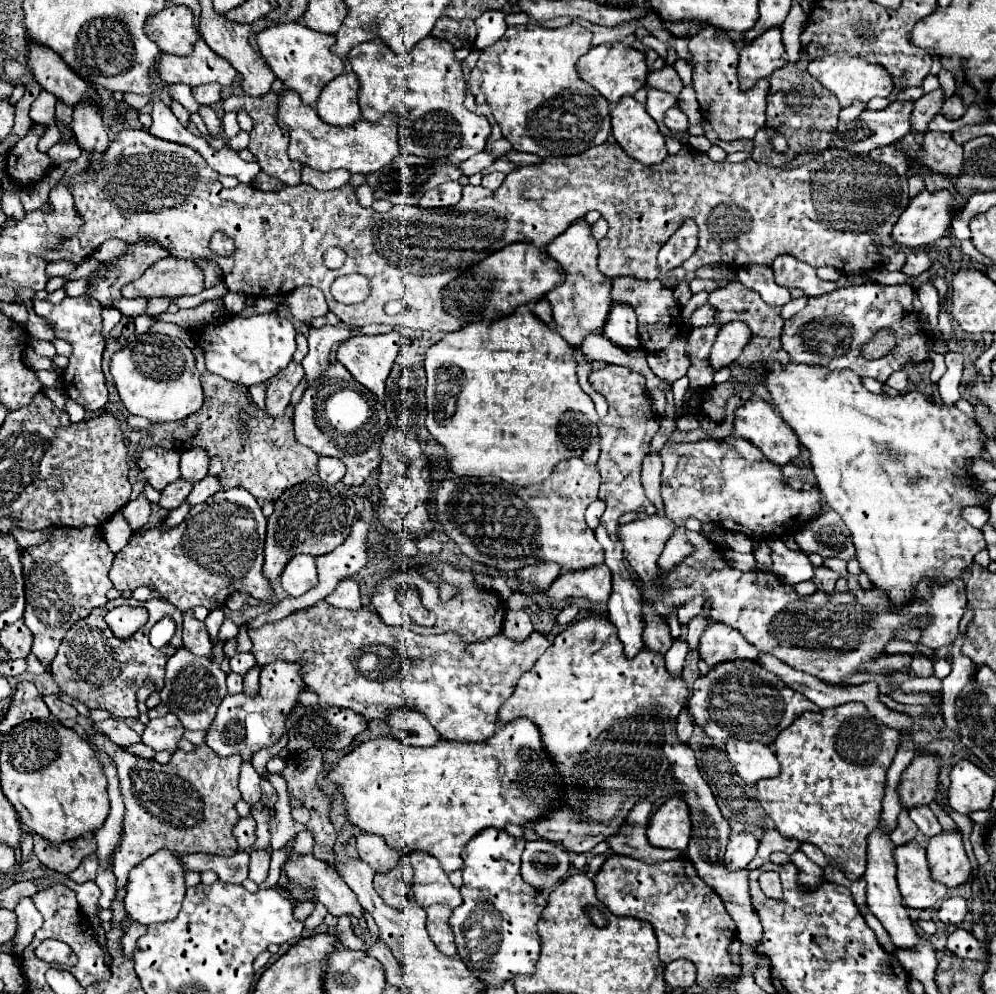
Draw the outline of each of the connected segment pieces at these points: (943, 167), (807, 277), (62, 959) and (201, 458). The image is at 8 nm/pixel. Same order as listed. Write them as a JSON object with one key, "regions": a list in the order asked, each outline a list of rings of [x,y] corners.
{"regions":[[[[925,132],[921,162],[937,174],[955,176],[963,170],[963,148],[947,132]]],[[[779,256],[773,262],[773,274],[775,282],[785,288],[801,288],[805,296],[819,296],[823,292],[833,292],[837,286],[833,282],[825,282],[815,274],[815,268],[811,268],[805,262],[799,262],[791,256]]],[[[57,940],[41,942],[37,946],[37,958],[43,962],[59,962],[59,964],[67,964],[67,966],[77,964],[77,956],[63,942],[57,942]]],[[[187,450],[181,454],[181,462],[179,462],[179,470],[181,470],[181,478],[189,480],[189,482],[199,482],[207,476],[207,468],[209,468],[209,456],[199,450]]]]}

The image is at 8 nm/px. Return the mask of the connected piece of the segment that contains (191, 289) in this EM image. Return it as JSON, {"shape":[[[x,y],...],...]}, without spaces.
{"shape":[[[167,256],[153,262],[141,278],[121,288],[123,298],[153,298],[153,296],[187,296],[203,290],[203,270],[193,260]]]}

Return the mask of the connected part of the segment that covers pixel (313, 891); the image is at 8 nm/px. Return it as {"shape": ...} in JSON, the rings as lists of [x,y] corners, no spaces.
{"shape":[[[291,850],[291,858],[289,858],[289,862],[285,862],[285,868],[287,868],[287,878],[289,878],[289,888],[291,888],[289,900],[307,902],[307,900],[317,898],[327,908],[327,912],[331,916],[341,918],[341,916],[349,914],[349,916],[355,916],[355,918],[363,918],[363,908],[357,902],[357,896],[353,894],[353,890],[349,890],[349,886],[337,874],[337,870],[333,870],[329,864],[325,864],[321,860],[315,860],[311,854],[297,856]]]}

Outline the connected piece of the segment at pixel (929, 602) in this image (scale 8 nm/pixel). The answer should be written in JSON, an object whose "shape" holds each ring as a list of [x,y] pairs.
{"shape":[[[689,532],[689,540],[695,546],[695,554],[665,578],[667,594],[653,598],[655,612],[667,620],[673,608],[679,608],[695,596],[703,596],[705,602],[709,600],[709,616],[715,622],[739,630],[759,652],[777,656],[791,668],[813,674],[827,684],[841,684],[841,678],[857,674],[863,662],[883,656],[881,650],[893,638],[893,630],[925,614],[931,616],[931,622],[923,628],[923,644],[929,648],[947,646],[957,638],[959,620],[967,606],[965,582],[961,580],[957,586],[953,582],[945,586],[927,586],[921,582],[917,586],[917,600],[899,612],[889,612],[889,598],[877,588],[847,594],[815,592],[811,596],[799,596],[793,592],[793,586],[779,582],[773,572],[741,572],[733,568],[723,560],[721,548],[705,534]]]}

